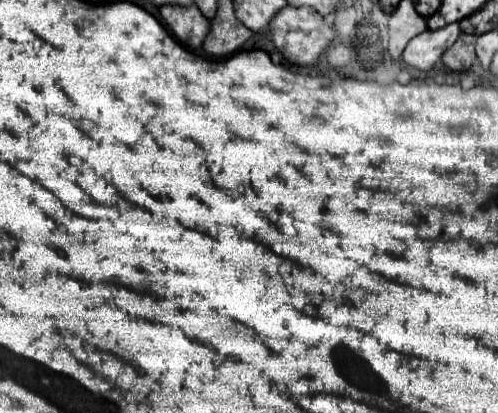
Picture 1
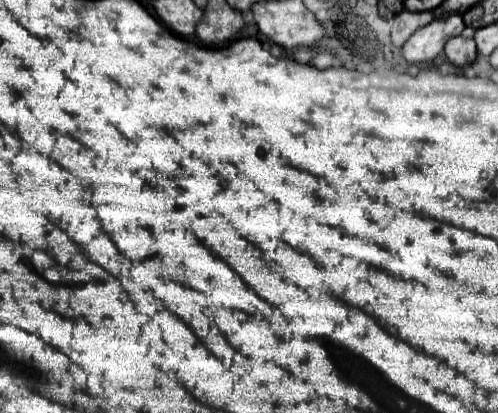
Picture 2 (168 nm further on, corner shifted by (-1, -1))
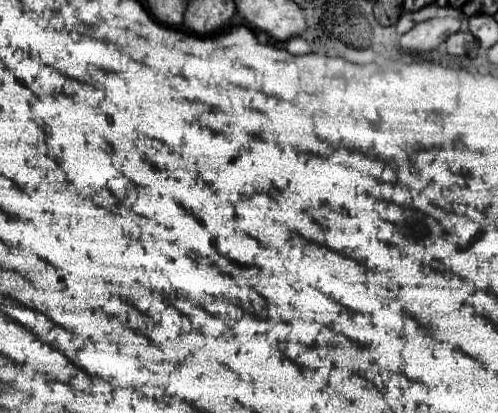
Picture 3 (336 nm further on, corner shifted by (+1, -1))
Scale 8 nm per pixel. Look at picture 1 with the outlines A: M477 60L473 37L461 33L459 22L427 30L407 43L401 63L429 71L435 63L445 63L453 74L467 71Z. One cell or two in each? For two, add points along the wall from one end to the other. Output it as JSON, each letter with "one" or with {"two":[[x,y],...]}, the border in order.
{"A":{"two":[[461,33],[452,45],[442,53],[440,62]]}}

